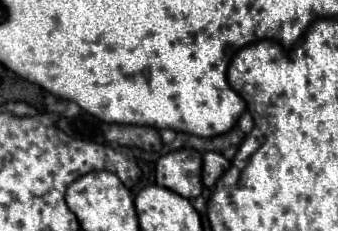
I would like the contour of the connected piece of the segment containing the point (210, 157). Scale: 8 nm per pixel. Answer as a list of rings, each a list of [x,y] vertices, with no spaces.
[[[205,152],[203,154],[203,184],[211,188],[227,168],[229,168],[229,160],[223,158],[219,152]]]

